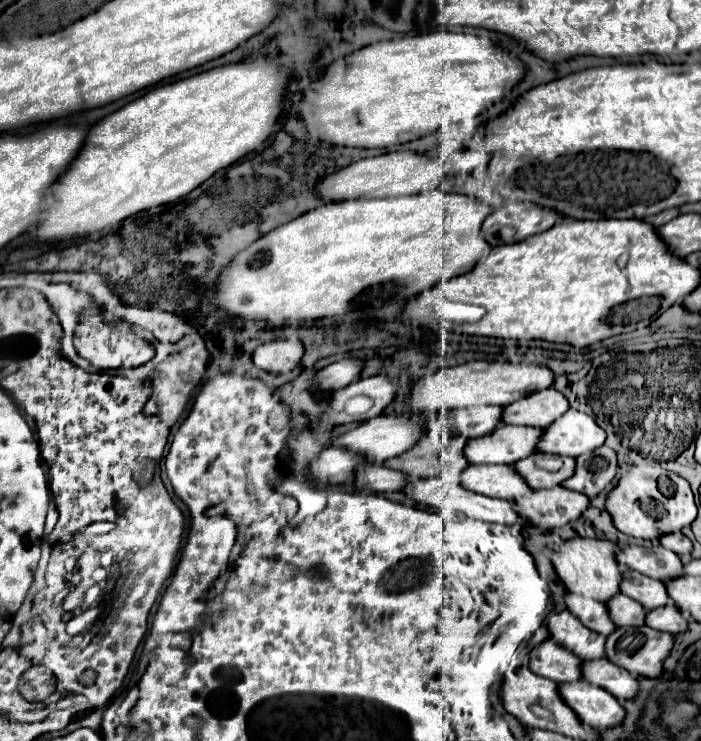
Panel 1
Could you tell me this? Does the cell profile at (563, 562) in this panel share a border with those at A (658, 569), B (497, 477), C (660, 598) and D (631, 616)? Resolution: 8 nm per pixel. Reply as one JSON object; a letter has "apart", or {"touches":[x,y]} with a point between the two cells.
{"A":{"touches":[616,558]},"B":"apart","C":{"touches":[619,582]},"D":{"touches":[612,597]}}

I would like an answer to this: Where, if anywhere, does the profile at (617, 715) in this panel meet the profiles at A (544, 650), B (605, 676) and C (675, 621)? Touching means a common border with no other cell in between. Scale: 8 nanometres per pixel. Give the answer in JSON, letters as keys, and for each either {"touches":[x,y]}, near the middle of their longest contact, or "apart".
{"A":{"touches":[569,682]},"B":{"touches":[603,689]},"C":"apart"}

